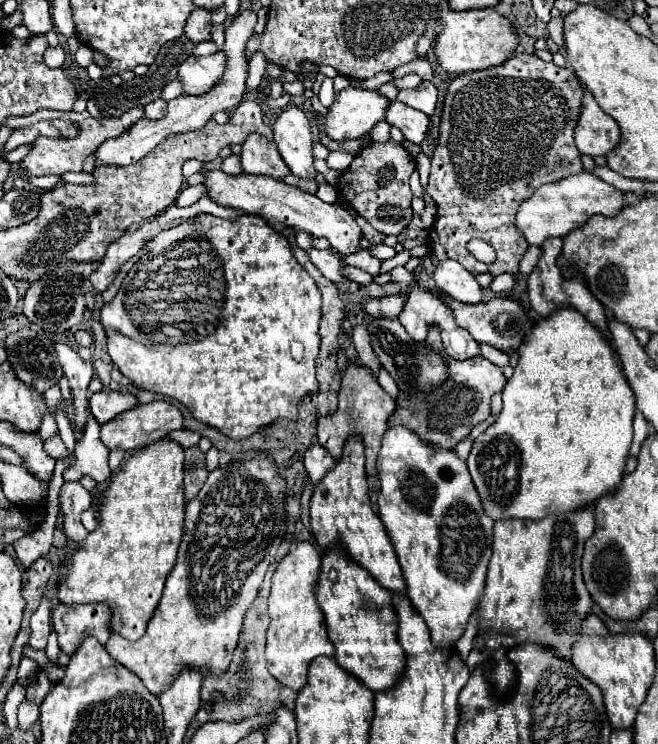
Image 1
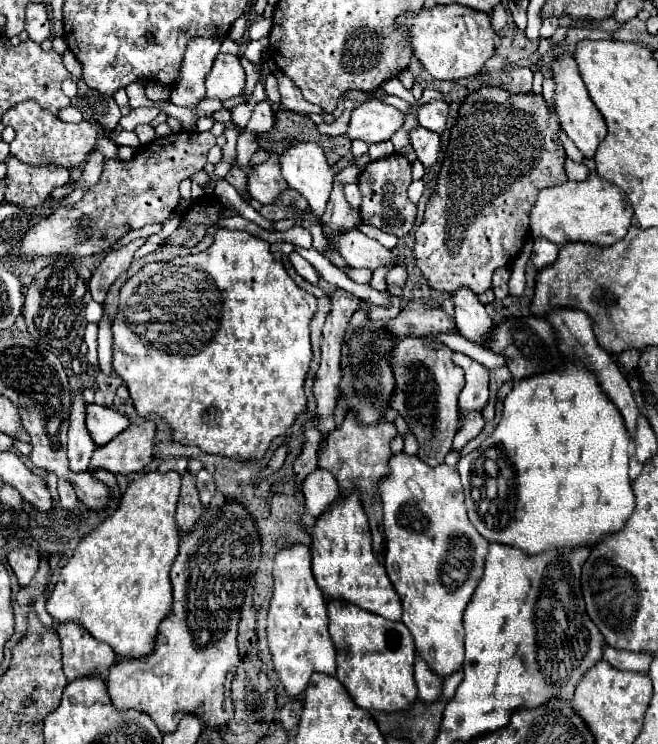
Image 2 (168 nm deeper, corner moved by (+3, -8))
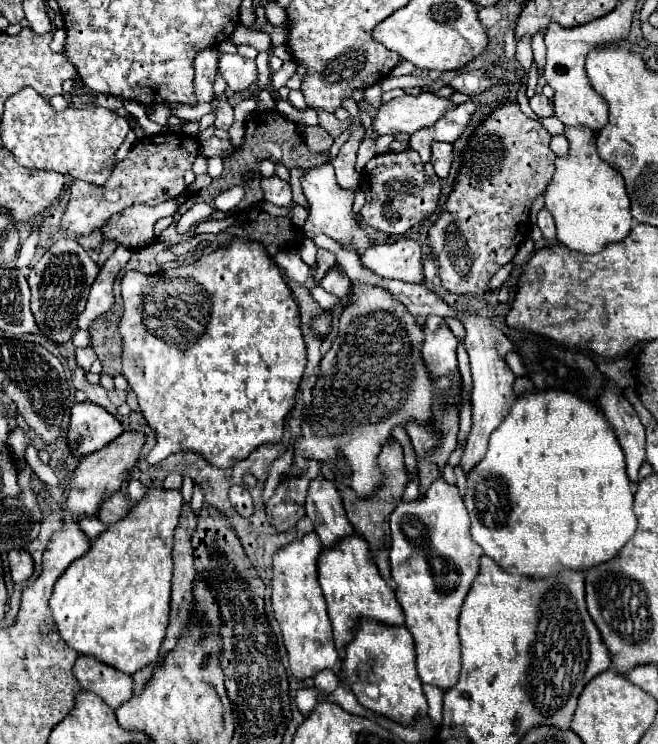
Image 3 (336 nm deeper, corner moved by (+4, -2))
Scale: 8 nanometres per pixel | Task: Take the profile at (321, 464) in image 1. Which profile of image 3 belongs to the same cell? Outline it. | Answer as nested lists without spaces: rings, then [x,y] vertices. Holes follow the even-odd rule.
[[[315,478],[307,492],[305,512],[311,518],[315,532],[319,534],[325,548],[333,548],[341,538],[353,534],[353,526],[345,516],[341,496],[335,482]]]

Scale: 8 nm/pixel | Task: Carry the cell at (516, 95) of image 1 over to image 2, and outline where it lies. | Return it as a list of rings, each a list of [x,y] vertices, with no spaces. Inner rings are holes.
[[[480,86],[466,96],[450,128],[436,192],[430,196],[424,222],[416,230],[416,266],[428,280],[430,288],[454,292],[458,286],[468,286],[472,292],[482,294],[492,288],[492,272],[510,266],[516,260],[528,238],[528,214],[538,192],[568,180],[564,172],[566,152],[558,138],[560,130],[556,108],[554,104],[548,104],[542,94],[512,94],[500,86]]]

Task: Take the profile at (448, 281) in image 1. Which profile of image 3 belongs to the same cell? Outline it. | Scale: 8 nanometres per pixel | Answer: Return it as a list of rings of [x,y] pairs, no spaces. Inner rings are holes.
[[[463,312],[463,316],[459,316],[459,320],[463,322],[467,336],[463,340],[463,346],[471,358],[471,374],[473,374],[473,394],[471,394],[471,404],[473,404],[473,428],[471,434],[467,438],[467,446],[463,450],[463,458],[461,458],[461,470],[467,474],[469,470],[475,468],[477,462],[483,460],[485,456],[485,448],[489,444],[489,436],[491,432],[505,420],[505,416],[511,412],[511,406],[515,402],[515,392],[513,392],[513,382],[515,382],[515,374],[511,372],[511,368],[505,364],[505,356],[507,352],[513,350],[511,340],[507,340],[507,336],[497,330],[489,318],[481,318],[477,314],[471,312]]]

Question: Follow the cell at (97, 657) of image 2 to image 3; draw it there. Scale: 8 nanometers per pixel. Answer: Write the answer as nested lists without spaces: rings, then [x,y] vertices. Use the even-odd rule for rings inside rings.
[[[79,656],[73,672],[83,690],[89,690],[89,692],[95,692],[97,696],[101,696],[113,710],[119,708],[121,704],[125,704],[125,700],[129,700],[129,696],[133,696],[135,684],[133,684],[131,676],[127,676],[107,664],[101,664],[99,660],[95,660],[91,656]]]

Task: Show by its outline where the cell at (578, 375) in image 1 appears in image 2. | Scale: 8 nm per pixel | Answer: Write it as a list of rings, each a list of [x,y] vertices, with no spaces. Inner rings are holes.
[[[564,358],[562,366],[558,366],[552,372],[534,374],[530,378],[522,378],[514,382],[514,388],[504,398],[504,410],[502,418],[496,426],[496,430],[470,454],[462,456],[458,462],[458,474],[462,478],[464,494],[466,494],[466,508],[468,518],[476,526],[476,530],[488,540],[488,542],[500,542],[500,544],[512,544],[528,554],[538,554],[548,548],[562,548],[562,546],[580,546],[580,544],[596,544],[604,534],[616,532],[624,526],[624,522],[630,518],[634,510],[634,494],[628,478],[628,458],[632,450],[632,438],[626,434],[626,428],[622,426],[622,414],[618,414],[618,408],[612,402],[606,402],[606,396],[602,390],[598,390],[598,382],[594,382],[594,374],[578,362],[578,358]]]

